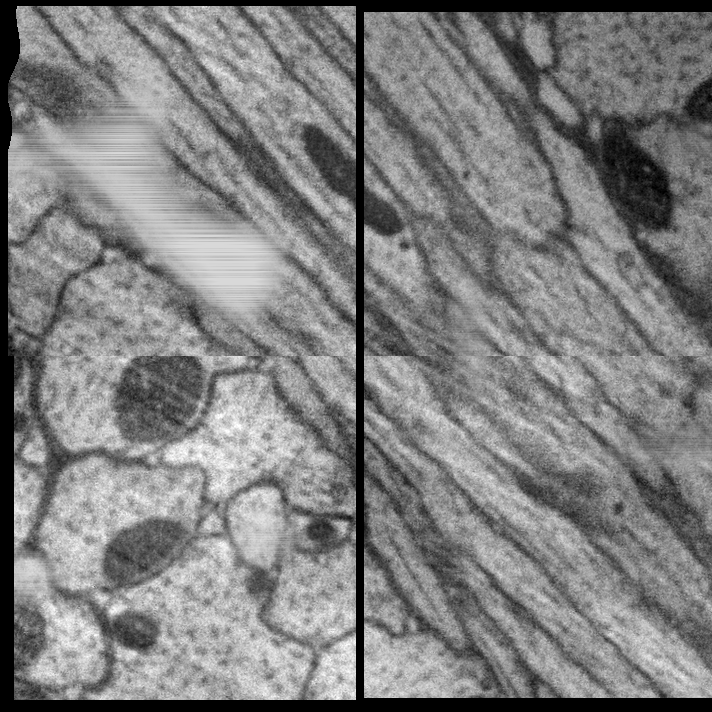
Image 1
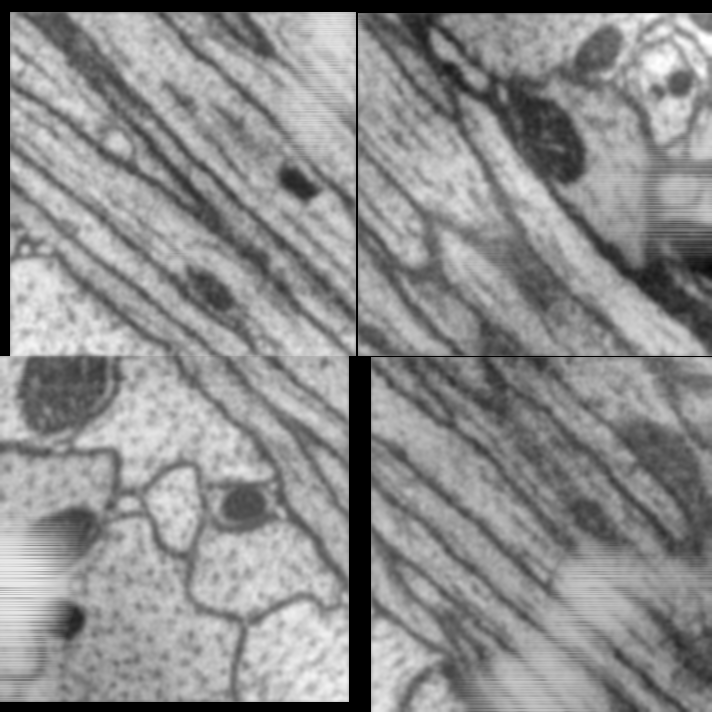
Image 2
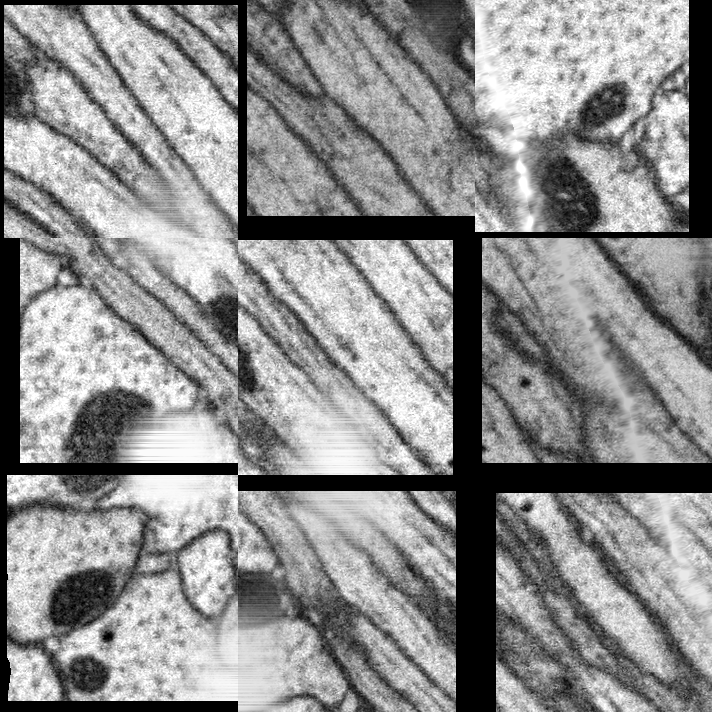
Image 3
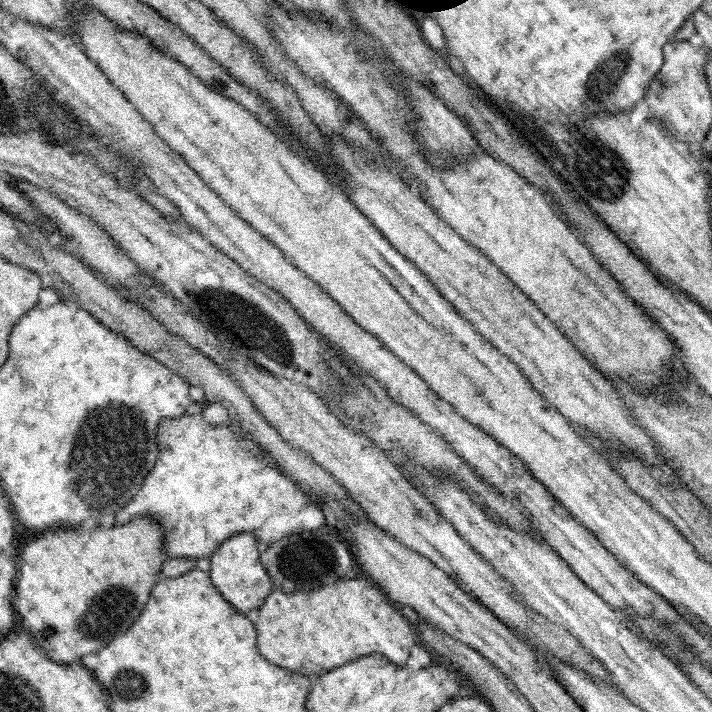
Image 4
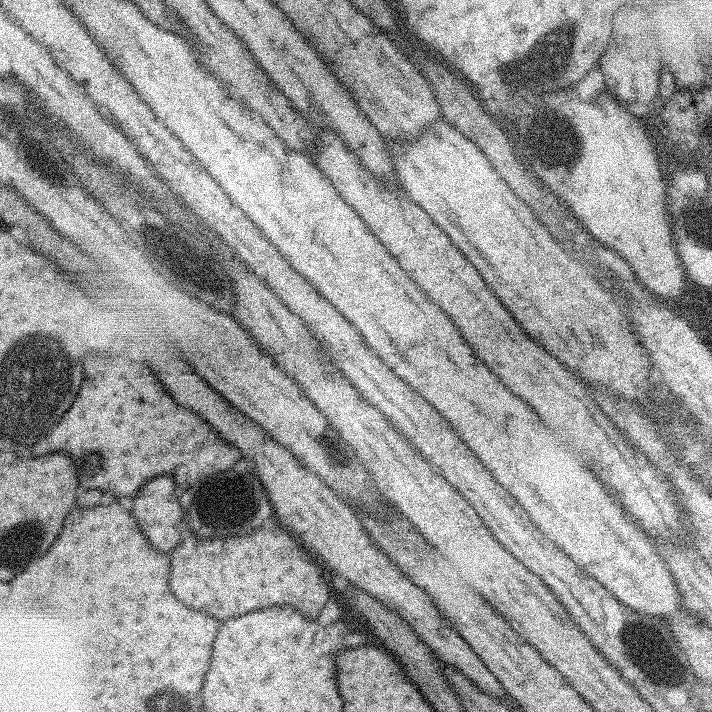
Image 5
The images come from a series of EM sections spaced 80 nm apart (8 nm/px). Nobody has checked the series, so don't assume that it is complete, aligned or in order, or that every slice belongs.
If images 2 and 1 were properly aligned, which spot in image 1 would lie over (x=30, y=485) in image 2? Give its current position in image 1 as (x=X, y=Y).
(x=109, y=497)

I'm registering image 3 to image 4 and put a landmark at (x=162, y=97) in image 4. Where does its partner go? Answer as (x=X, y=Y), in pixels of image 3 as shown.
(x=181, y=111)

